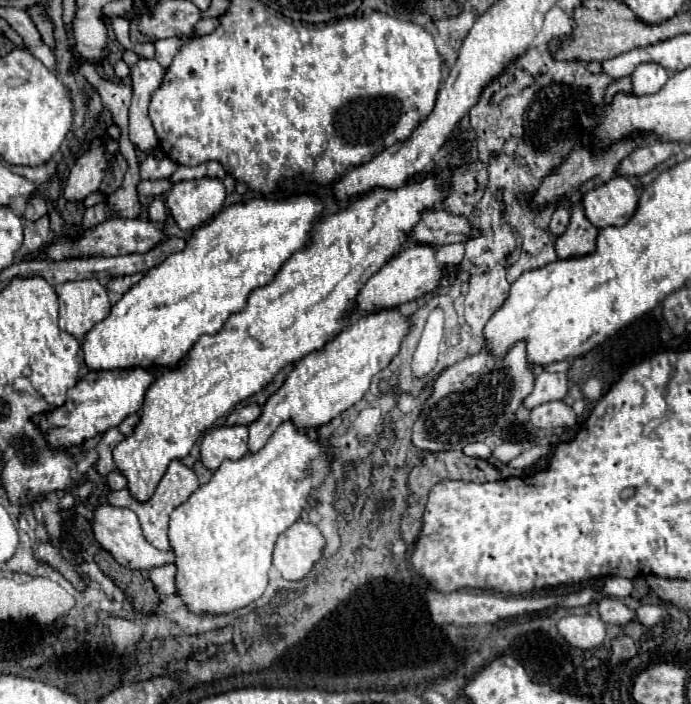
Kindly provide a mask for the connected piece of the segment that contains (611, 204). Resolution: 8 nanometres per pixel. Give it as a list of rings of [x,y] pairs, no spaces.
[[[613,177],[605,185],[591,189],[583,197],[585,215],[599,229],[625,225],[633,217],[637,203],[637,189],[625,177]]]

